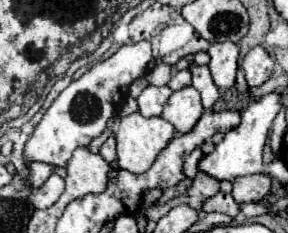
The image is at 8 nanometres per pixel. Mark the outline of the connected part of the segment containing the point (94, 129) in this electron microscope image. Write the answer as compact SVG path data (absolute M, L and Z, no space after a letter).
M142 40L136 44L122 46L108 60L94 64L84 76L72 80L72 84L46 110L46 114L34 128L32 136L28 138L24 146L26 164L30 166L32 162L42 162L66 168L76 148L88 146L96 136L100 136L106 130L108 120L116 116L116 106L122 102L122 96L126 98L128 86L148 72L150 62L152 62L150 42Z

